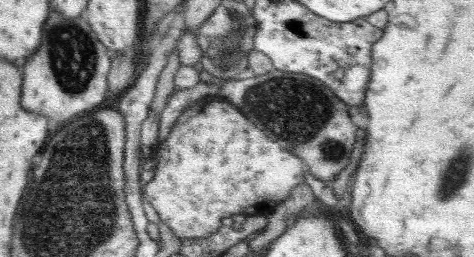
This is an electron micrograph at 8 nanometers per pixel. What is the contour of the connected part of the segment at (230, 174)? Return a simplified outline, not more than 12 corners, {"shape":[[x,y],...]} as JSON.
{"shape":[[208,98],[142,187],[179,239],[267,213],[303,160]]}

